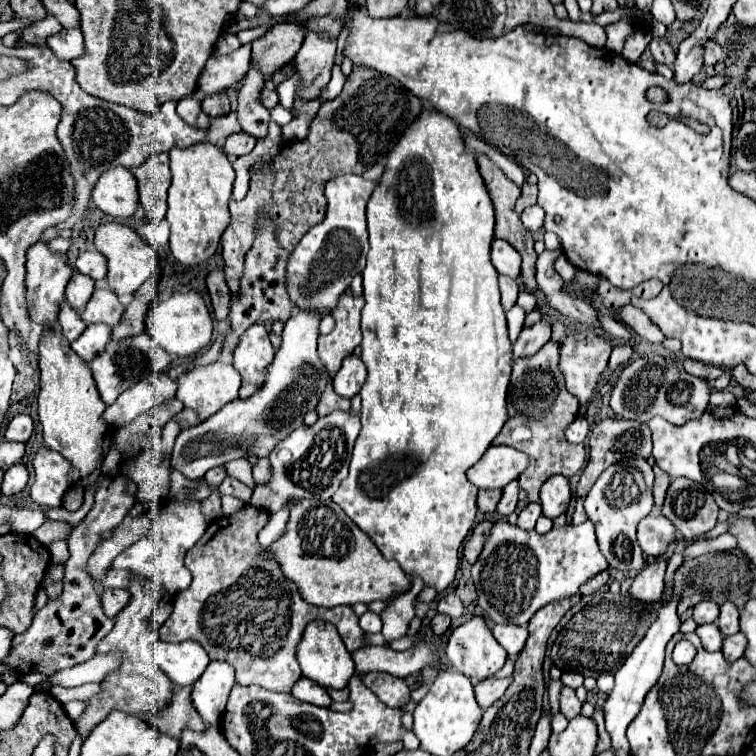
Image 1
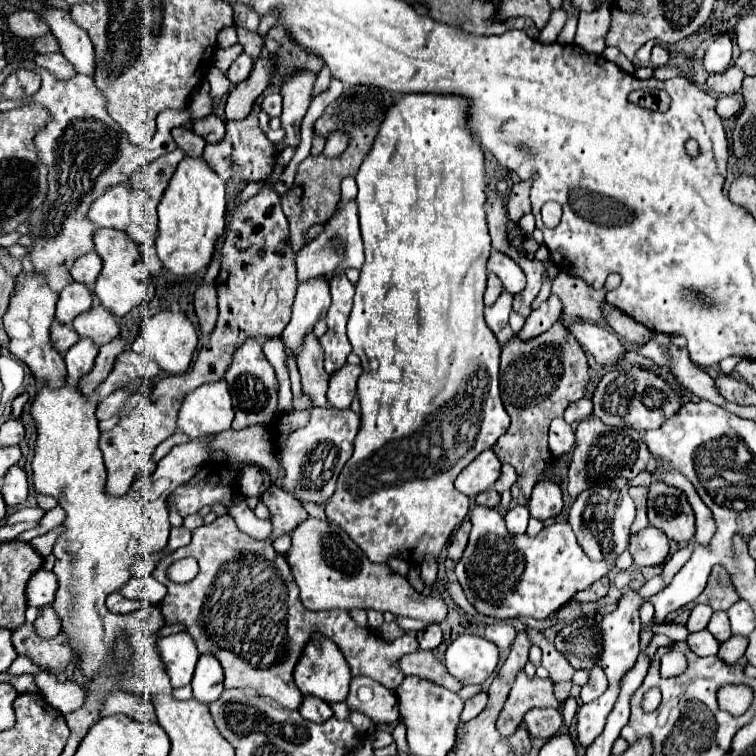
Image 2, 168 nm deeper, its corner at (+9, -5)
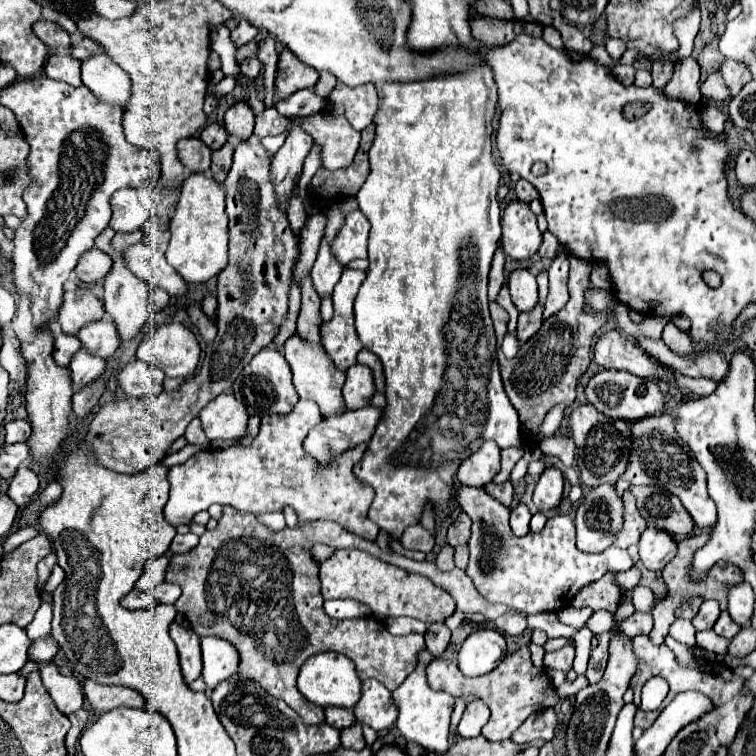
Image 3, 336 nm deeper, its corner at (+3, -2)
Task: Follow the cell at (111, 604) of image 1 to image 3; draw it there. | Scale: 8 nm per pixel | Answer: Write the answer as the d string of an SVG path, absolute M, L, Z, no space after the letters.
M134 588L129 594L127 594L122 600L121 605L129 610L147 609L154 607L157 601L151 595L140 592Z

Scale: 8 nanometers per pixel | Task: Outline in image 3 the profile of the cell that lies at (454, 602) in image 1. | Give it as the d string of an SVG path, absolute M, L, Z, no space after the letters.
M337 550L333 558L321 564L321 594L325 600L353 598L363 602L377 618L409 616L425 624L433 624L445 622L455 612L455 600L447 590L435 586L421 574L411 574L403 568L385 564L363 550Z

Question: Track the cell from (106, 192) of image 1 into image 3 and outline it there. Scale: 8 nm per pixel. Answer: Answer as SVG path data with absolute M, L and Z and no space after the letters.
M117 190L113 194L113 216L109 226L115 232L135 232L147 218L149 212L145 216L145 208L139 202L137 190Z

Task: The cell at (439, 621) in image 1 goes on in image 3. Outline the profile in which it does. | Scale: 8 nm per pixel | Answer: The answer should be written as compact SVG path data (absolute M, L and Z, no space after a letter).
M437 622L437 624L429 624L427 632L425 632L425 642L427 642L427 650L433 656L441 656L451 640L451 630L445 626L445 622Z

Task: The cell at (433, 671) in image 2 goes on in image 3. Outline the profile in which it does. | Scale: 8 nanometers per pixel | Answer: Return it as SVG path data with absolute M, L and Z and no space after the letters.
M521 646L517 652L505 656L505 660L493 672L485 676L477 676L477 678L463 676L455 660L435 658L427 668L427 680L433 690L449 692L455 698L483 700L491 710L491 718L481 730L481 734L487 740L507 740L531 714L541 712L543 708L551 708L559 702L559 696L553 684L547 680L547 676L545 676L545 686L543 686L543 670L537 670L533 666L527 646Z

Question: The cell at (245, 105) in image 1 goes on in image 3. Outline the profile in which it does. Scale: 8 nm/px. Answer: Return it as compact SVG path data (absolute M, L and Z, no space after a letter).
M257 136L245 140L245 144L237 144L233 166L225 180L227 192L227 216L229 216L229 264L219 274L217 284L217 328L219 334L211 348L207 348L201 372L187 378L185 384L177 392L163 392L159 396L149 398L125 398L105 404L97 416L89 424L89 432L85 434L83 442L91 448L93 458L115 472L121 474L137 474L145 468L157 464L163 456L167 456L171 444L183 436L187 424L221 392L227 392L235 378L243 372L243 368L251 362L251 358L261 352L277 334L285 314L287 314L287 292L289 292L289 278L291 266L297 256L295 236L289 228L287 216L277 212L277 198L273 196L273 184L269 184L269 152L261 146Z

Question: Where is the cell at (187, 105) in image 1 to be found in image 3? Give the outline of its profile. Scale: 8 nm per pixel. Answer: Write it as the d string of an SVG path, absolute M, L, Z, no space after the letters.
M185 138L177 144L179 162L187 168L187 172L207 172L211 166L211 150L201 144L199 138Z

